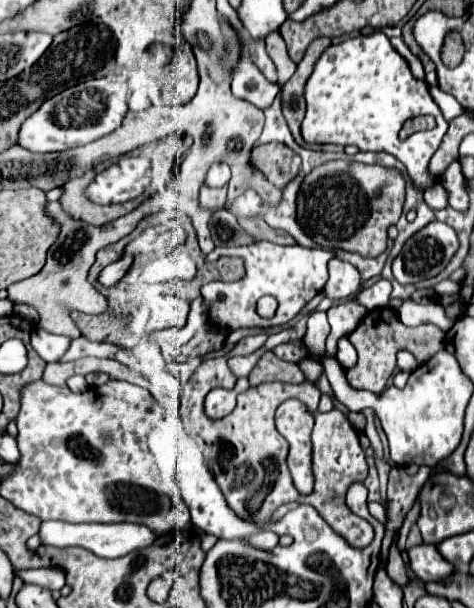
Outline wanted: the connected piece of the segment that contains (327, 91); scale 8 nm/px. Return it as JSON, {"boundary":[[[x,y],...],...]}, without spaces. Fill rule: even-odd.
{"boundary":[[[381,30],[329,46],[315,62],[313,74],[305,82],[303,96],[307,100],[307,114],[301,124],[305,142],[389,152],[405,164],[415,184],[427,188],[435,184],[433,176],[427,172],[427,164],[447,132],[447,120],[431,98],[427,82],[413,76],[405,58],[395,52],[389,38]],[[421,114],[431,114],[437,120],[437,126],[433,130],[415,132],[407,140],[399,140],[397,134],[403,122]]]}

